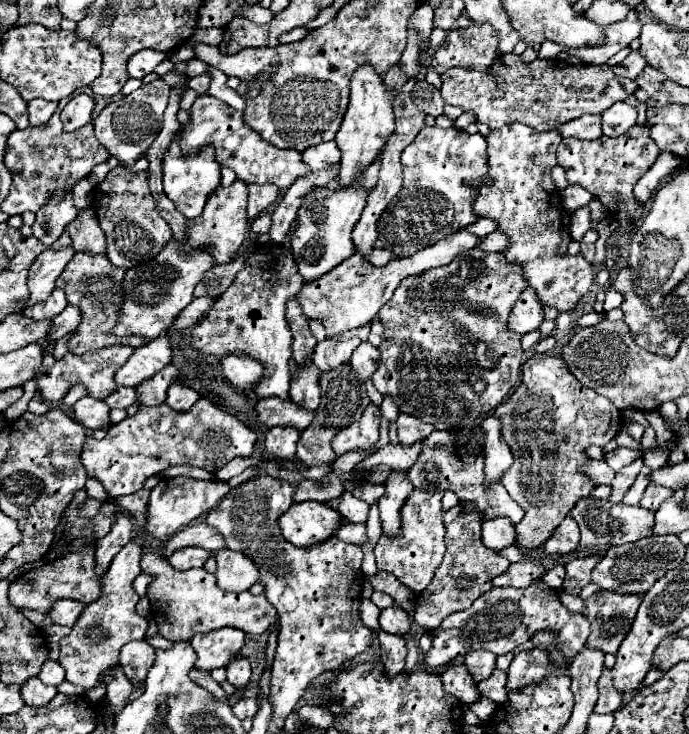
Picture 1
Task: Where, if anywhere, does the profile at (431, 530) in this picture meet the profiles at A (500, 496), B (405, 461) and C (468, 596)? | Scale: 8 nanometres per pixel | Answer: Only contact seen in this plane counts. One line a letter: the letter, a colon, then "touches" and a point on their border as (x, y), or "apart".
A: touches (428, 490)
B: apart
C: touches (443, 555)

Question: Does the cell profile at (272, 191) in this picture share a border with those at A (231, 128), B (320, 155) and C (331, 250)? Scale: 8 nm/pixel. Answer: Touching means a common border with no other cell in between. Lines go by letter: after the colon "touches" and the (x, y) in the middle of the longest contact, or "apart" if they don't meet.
A: touches (265, 183)
B: apart
C: apart

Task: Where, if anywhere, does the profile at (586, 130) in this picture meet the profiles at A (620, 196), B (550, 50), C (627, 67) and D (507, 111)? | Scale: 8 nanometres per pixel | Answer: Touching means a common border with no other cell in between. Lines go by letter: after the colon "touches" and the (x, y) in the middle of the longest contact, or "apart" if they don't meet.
A: touches (582, 139)
B: apart
C: apart
D: touches (578, 117)

